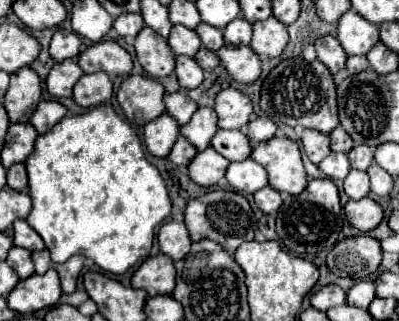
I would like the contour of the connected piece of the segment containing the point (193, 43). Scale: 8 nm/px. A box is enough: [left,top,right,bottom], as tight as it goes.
[167,26,201,56]

